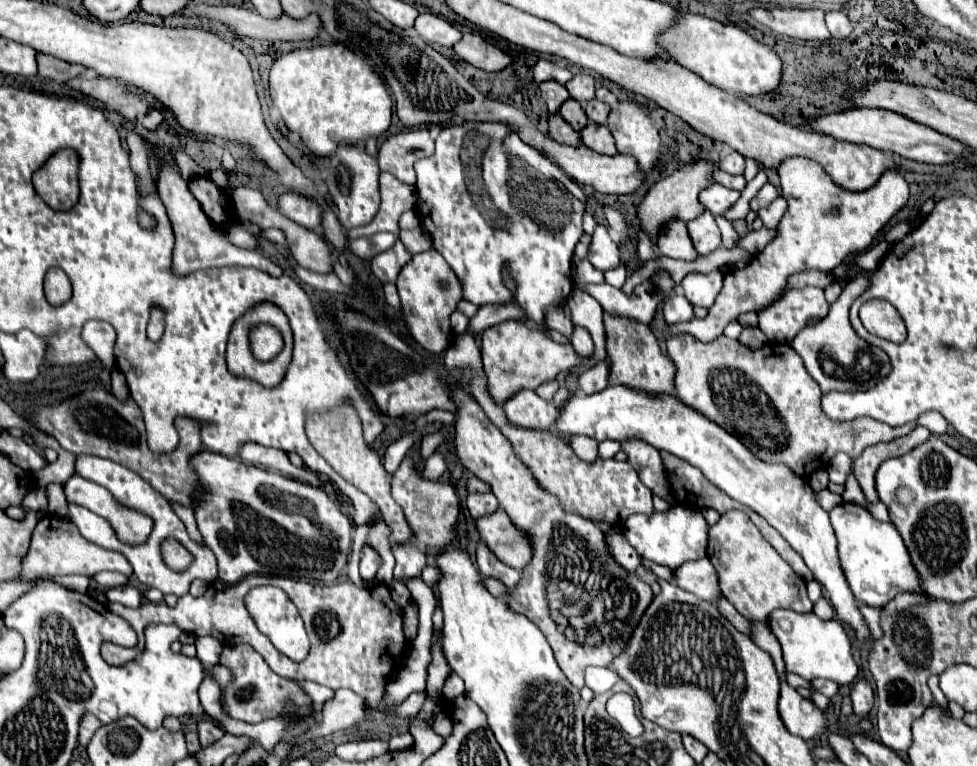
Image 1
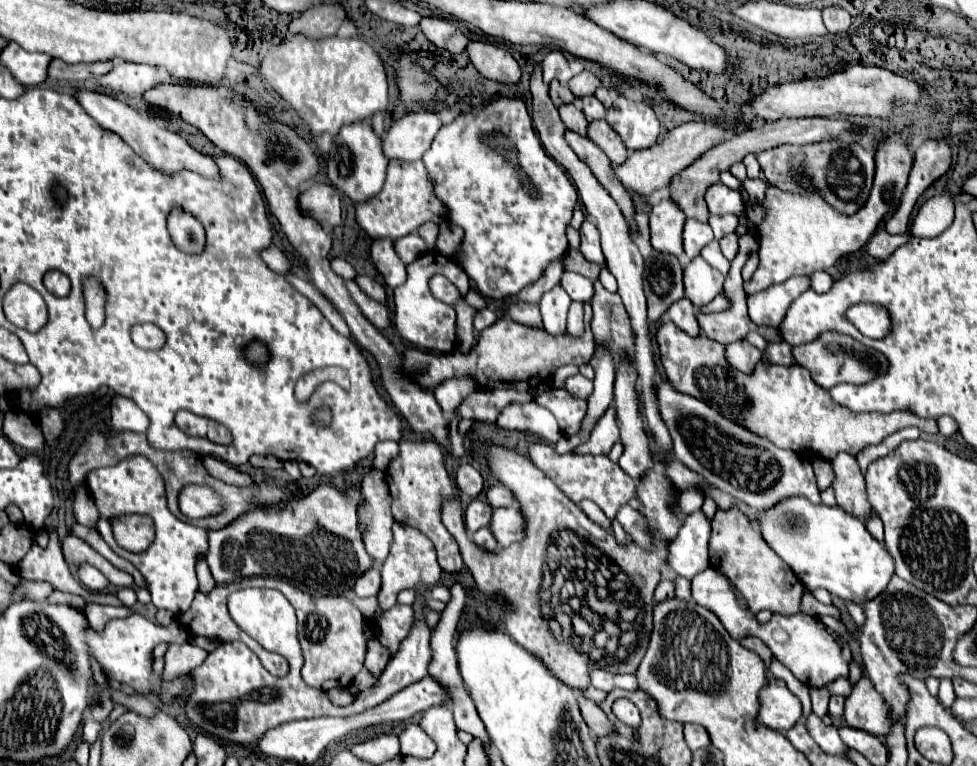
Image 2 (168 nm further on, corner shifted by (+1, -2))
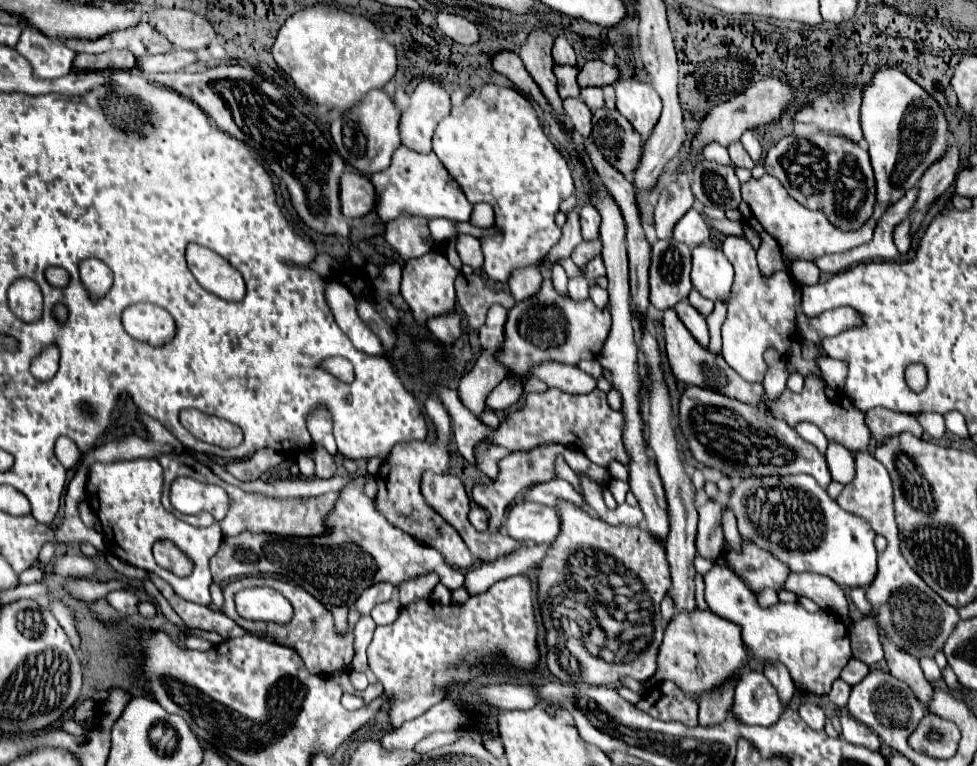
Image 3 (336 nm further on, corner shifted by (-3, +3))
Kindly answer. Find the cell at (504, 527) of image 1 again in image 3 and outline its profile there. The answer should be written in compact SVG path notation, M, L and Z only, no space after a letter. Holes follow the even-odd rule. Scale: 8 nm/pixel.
M520 502L510 508L504 526L508 536L516 540L550 544L560 532L560 518L556 518L556 510L550 506Z

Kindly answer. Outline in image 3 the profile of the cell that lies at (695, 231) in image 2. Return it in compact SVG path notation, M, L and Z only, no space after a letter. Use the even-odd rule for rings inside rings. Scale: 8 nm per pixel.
M696 208L686 212L686 216L674 228L674 240L688 244L688 248L696 248L700 244L710 242L710 228Z

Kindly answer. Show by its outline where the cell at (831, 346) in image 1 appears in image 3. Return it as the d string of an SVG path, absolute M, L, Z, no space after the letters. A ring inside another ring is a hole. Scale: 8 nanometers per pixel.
M818 356L816 358L816 364L822 372L822 378L826 380L826 384L830 388L836 388L840 390L844 386L844 380L846 380L846 372L848 372L848 362L844 360L836 360L832 356Z

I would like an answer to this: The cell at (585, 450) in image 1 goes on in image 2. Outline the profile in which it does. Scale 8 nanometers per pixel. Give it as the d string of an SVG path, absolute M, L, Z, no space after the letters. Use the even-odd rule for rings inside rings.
M596 345L596 355L592 355L592 359L589 364L593 367L595 377L593 380L594 391L592 395L588 397L588 417L584 418L580 435L576 437L562 437L558 443L556 443L556 451L560 453L570 453L576 445L584 443L592 429L594 429L594 423L600 419L600 415L610 407L610 403L614 398L614 359L610 355L608 349L604 349L604 345Z

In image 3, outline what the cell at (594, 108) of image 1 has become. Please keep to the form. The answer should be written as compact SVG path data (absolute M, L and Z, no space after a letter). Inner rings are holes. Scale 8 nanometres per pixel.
M584 88L582 90L582 100L588 104L590 110L604 108L604 98L602 98L602 88Z

